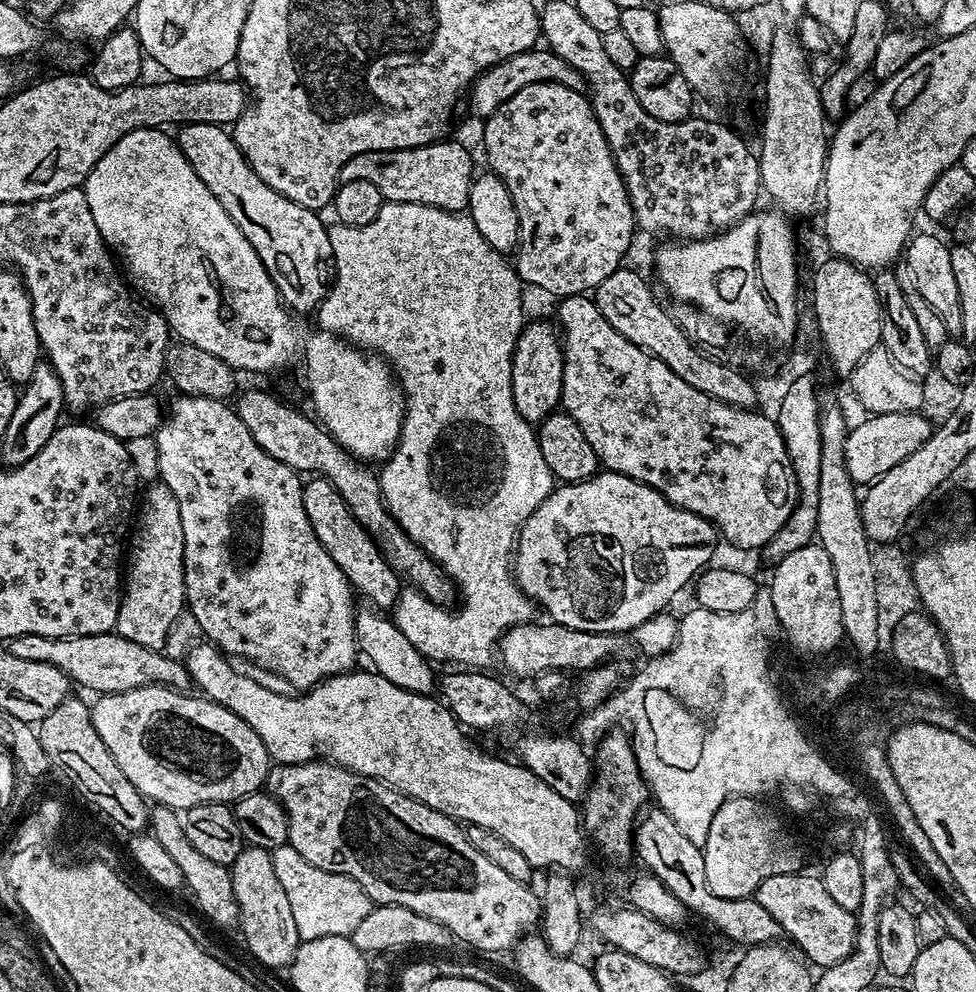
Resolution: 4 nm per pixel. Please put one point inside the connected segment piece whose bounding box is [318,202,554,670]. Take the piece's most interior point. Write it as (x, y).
(419, 286)

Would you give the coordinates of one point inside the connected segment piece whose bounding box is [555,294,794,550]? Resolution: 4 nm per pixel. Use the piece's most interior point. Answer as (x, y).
(729, 465)

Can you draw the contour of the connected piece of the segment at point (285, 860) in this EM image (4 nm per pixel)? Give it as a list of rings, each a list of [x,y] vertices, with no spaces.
[[[289,843],[271,849],[271,853],[274,874],[278,874],[282,890],[286,890],[290,910],[294,913],[294,926],[298,926],[301,941],[327,936],[351,937],[358,922],[362,922],[362,918],[370,914],[374,906],[373,900],[349,876],[327,872],[306,862],[306,858],[302,858],[302,854],[298,854],[298,850],[294,850]]]

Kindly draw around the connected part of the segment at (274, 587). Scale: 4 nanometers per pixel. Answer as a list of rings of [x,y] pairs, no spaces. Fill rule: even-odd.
[[[181,396],[175,397],[176,401],[172,404],[172,412],[167,413],[163,424],[156,431],[155,439],[158,450],[158,466],[160,467],[159,479],[166,486],[170,486],[170,490],[174,494],[174,498],[178,498],[178,506],[182,514],[182,538],[184,539],[184,599],[186,601],[187,611],[192,612],[194,618],[197,619],[198,625],[201,626],[203,639],[211,642],[229,658],[237,658],[236,656],[245,656],[248,660],[253,660],[256,664],[261,664],[264,668],[269,668],[272,672],[277,672],[284,680],[289,680],[293,684],[293,689],[307,690],[313,688],[316,684],[321,684],[323,680],[328,680],[332,676],[340,676],[343,672],[353,671],[355,660],[358,660],[358,649],[356,646],[356,613],[357,605],[352,605],[354,601],[354,589],[348,583],[346,577],[342,574],[342,570],[338,570],[334,558],[330,558],[330,554],[326,554],[326,550],[322,550],[322,542],[318,542],[318,538],[314,534],[314,530],[310,526],[310,518],[306,518],[306,510],[302,506],[302,490],[304,485],[301,477],[290,466],[286,466],[282,462],[278,462],[274,458],[270,458],[270,454],[266,454],[266,450],[262,450],[258,446],[258,442],[254,442],[254,438],[250,434],[250,430],[246,430],[246,422],[242,422],[242,418],[238,418],[235,407],[229,406],[222,400],[211,400],[210,398],[202,398],[201,396]]]

